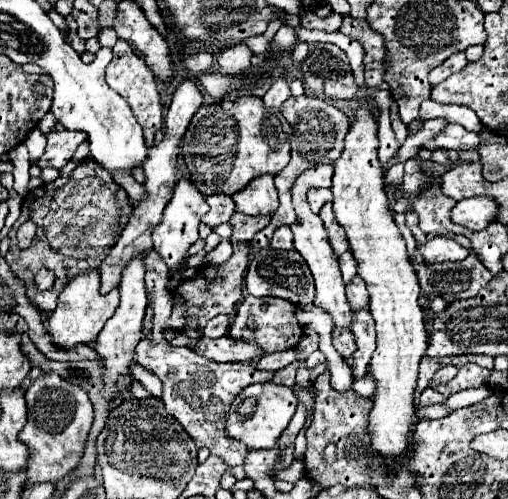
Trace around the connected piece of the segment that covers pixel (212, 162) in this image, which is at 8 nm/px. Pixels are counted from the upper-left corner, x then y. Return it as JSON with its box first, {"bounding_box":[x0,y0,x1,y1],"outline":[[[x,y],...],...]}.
{"bounding_box":[181,97,291,195],"outline":[[[239,97],[235,101],[201,105],[183,135],[181,149],[191,181],[203,195],[233,195],[261,173],[279,173],[289,163],[289,139],[291,125],[279,109],[269,111],[259,97]]]}

